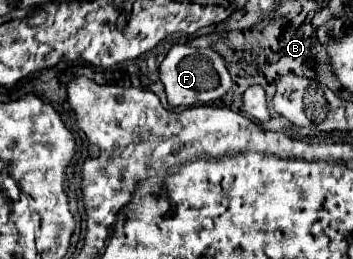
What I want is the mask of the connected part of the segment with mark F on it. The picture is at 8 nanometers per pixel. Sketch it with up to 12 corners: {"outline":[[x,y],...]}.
{"outline":[[174,44],[160,64],[172,108],[222,98],[218,52]]}

